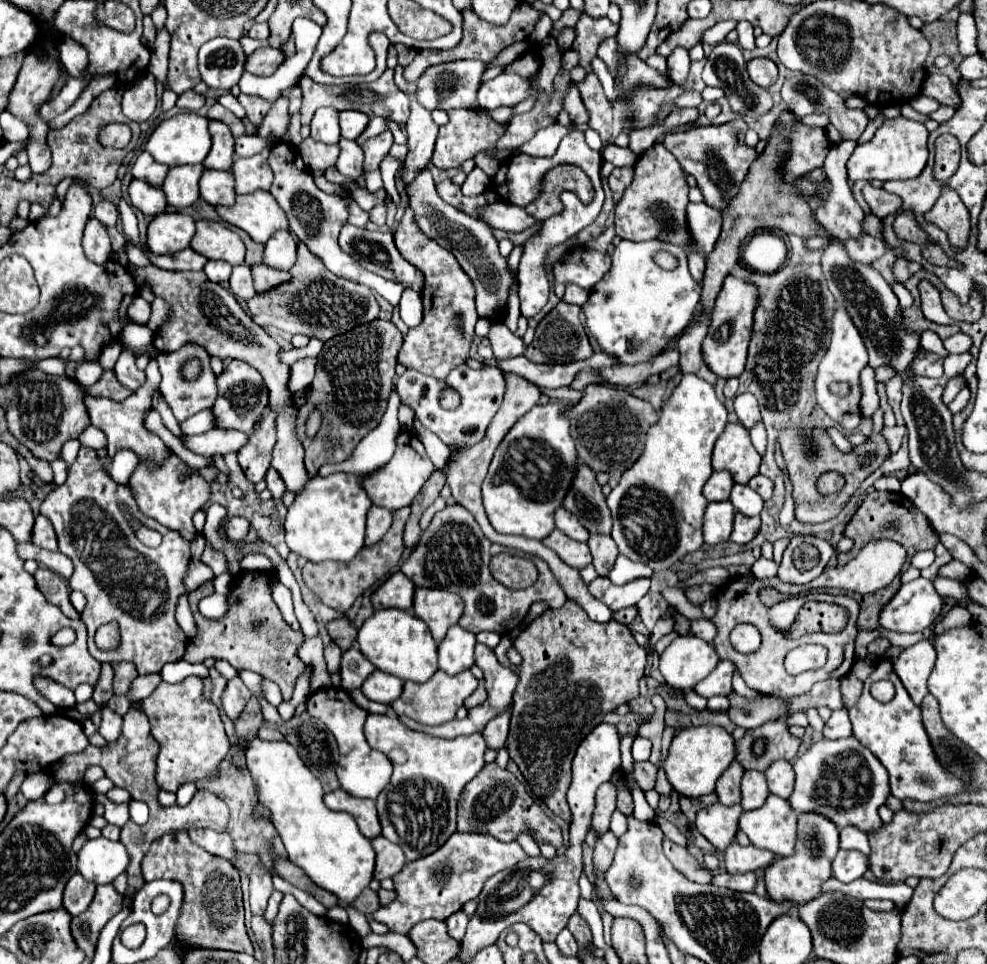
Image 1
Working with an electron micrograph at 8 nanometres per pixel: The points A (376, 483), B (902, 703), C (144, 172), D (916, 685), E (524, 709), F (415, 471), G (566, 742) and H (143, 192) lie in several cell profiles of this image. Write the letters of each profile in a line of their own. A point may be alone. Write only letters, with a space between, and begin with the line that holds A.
A F
B
C
D
E G
H

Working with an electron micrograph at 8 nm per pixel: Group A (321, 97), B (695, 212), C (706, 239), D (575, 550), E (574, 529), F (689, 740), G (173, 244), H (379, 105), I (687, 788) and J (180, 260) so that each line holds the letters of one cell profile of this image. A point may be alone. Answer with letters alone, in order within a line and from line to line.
A H
B C
D
E
F I
G
J

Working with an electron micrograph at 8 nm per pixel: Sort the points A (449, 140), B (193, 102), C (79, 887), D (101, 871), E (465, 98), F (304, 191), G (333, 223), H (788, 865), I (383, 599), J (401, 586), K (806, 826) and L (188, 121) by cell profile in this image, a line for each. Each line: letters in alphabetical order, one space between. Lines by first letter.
A
B
C
D
E
F G
H K
I J
L

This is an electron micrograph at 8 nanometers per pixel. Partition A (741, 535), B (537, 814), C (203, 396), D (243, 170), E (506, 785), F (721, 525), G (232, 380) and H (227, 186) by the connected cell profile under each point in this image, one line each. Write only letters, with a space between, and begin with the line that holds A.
A
B E
C
D
F
G
H

